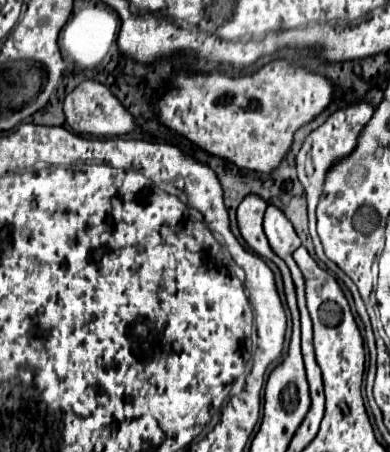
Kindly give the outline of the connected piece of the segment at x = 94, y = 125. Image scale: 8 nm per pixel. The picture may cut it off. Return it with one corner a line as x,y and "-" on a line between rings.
95,80
81,82
73,92
65,96
63,102
65,122
77,134
93,134
93,136
119,136
135,128
133,116
123,108
123,104
111,94
111,90

